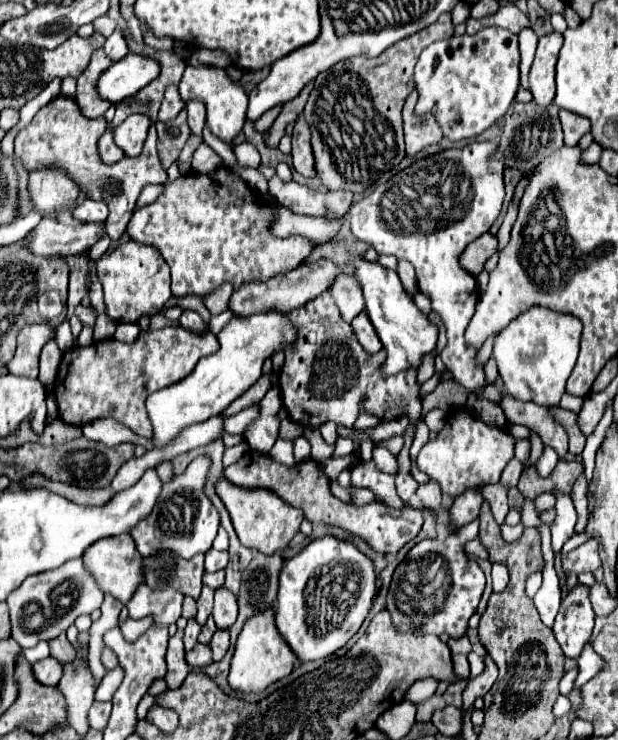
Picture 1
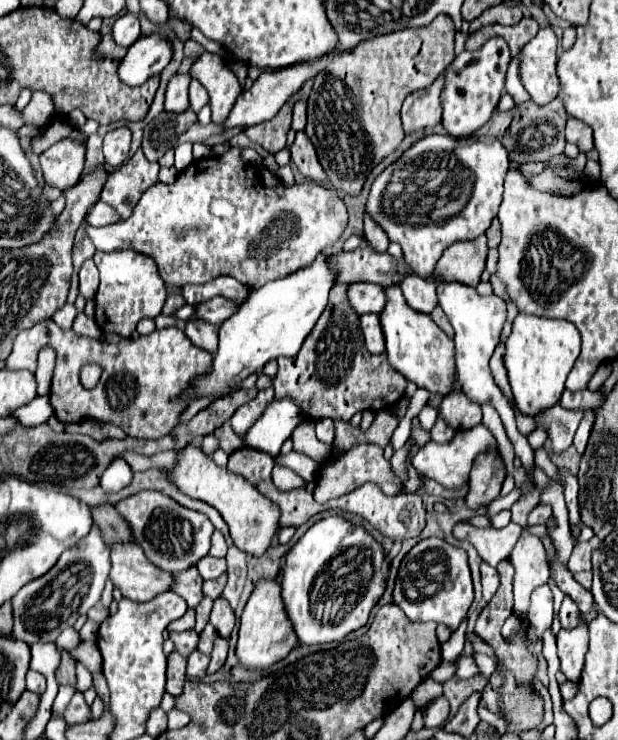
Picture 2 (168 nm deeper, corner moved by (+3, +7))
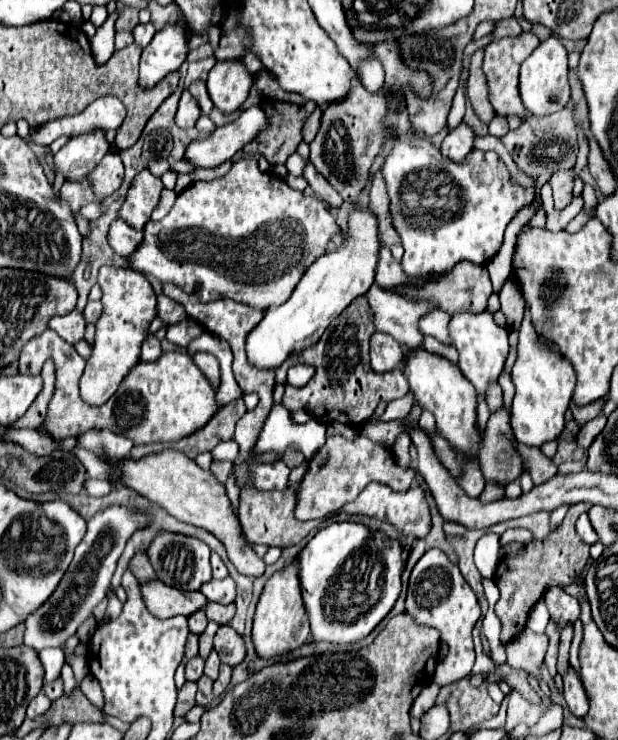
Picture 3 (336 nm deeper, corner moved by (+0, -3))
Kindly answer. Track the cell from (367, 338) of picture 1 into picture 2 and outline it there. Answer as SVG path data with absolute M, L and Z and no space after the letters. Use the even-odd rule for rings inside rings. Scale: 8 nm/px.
M365 314L361 316L361 330L365 336L365 346L371 354L383 354L385 352L385 336L381 330L379 316Z

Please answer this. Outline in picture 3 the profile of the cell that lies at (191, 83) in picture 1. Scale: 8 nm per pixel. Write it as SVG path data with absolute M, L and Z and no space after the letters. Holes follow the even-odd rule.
M240 60L216 62L206 80L212 102L224 114L232 114L242 106L242 102L248 98L252 82L252 74L246 72Z

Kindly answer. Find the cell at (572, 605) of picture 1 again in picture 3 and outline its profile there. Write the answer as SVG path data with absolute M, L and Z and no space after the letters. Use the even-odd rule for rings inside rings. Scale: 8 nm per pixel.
M568 666L568 672L564 674L564 698L566 698L566 706L574 716L584 716L588 712L588 698L584 692L584 684L580 680L580 676L576 674L576 670L572 666Z

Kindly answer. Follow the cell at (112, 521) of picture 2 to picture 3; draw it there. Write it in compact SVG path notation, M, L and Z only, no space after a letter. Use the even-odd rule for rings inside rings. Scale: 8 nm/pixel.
M136 552L136 554L132 556L128 568L130 568L130 572L132 572L136 578L140 578L142 582L144 582L144 580L150 580L150 578L156 578L154 568L150 566L150 560L148 560L146 552Z

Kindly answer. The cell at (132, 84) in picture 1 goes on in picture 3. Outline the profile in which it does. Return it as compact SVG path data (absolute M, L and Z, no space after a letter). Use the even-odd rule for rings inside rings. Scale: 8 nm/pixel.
M166 26L164 30L156 32L152 42L142 50L140 56L140 76L138 82L144 88L156 86L168 72L180 68L186 60L188 46L186 46L186 28L184 26Z

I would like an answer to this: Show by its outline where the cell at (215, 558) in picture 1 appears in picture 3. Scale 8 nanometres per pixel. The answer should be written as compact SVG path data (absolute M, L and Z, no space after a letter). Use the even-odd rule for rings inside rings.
M230 576L222 578L222 580L212 580L212 582L206 582L200 592L208 598L208 600L214 600L214 602L220 602L220 604L228 604L234 600L236 596L236 586L234 586L234 580Z

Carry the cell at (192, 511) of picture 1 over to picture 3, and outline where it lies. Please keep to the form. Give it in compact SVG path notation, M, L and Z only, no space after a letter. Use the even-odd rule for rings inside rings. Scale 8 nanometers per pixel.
M160 530L148 546L148 558L152 562L152 568L156 570L158 580L162 580L168 586L174 586L180 590L200 590L200 586L204 582L212 580L210 548L206 542L202 542L198 538Z

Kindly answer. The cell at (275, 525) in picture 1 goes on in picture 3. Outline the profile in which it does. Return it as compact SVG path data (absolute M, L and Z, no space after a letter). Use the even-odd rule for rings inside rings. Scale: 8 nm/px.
M164 450L160 454L150 454L140 460L124 458L112 462L120 464L122 470L120 482L124 486L160 504L168 514L172 514L180 522L206 528L216 538L220 538L228 550L228 558L232 560L238 572L252 578L264 574L266 568L264 560L254 552L252 544L244 538L244 532L240 530L240 518L236 518L234 506L226 496L226 488L216 480L216 476L210 470L202 470L194 460L190 460L186 454L180 454L176 450Z

